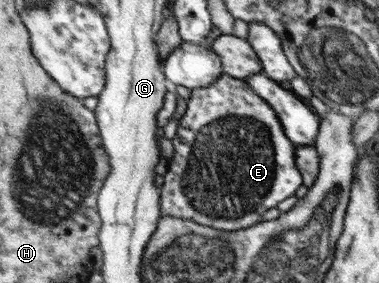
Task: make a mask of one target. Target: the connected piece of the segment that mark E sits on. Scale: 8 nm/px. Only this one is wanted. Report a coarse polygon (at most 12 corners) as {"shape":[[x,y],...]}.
{"shape":[[247,81],[190,92],[162,216],[259,223],[303,185]]}

